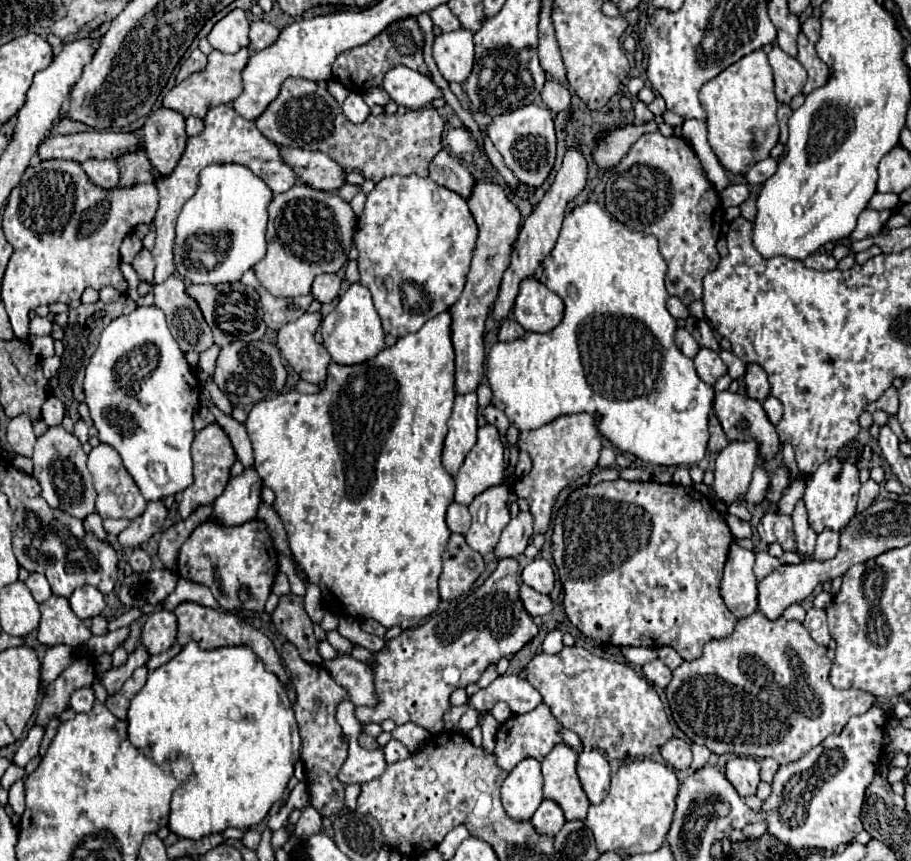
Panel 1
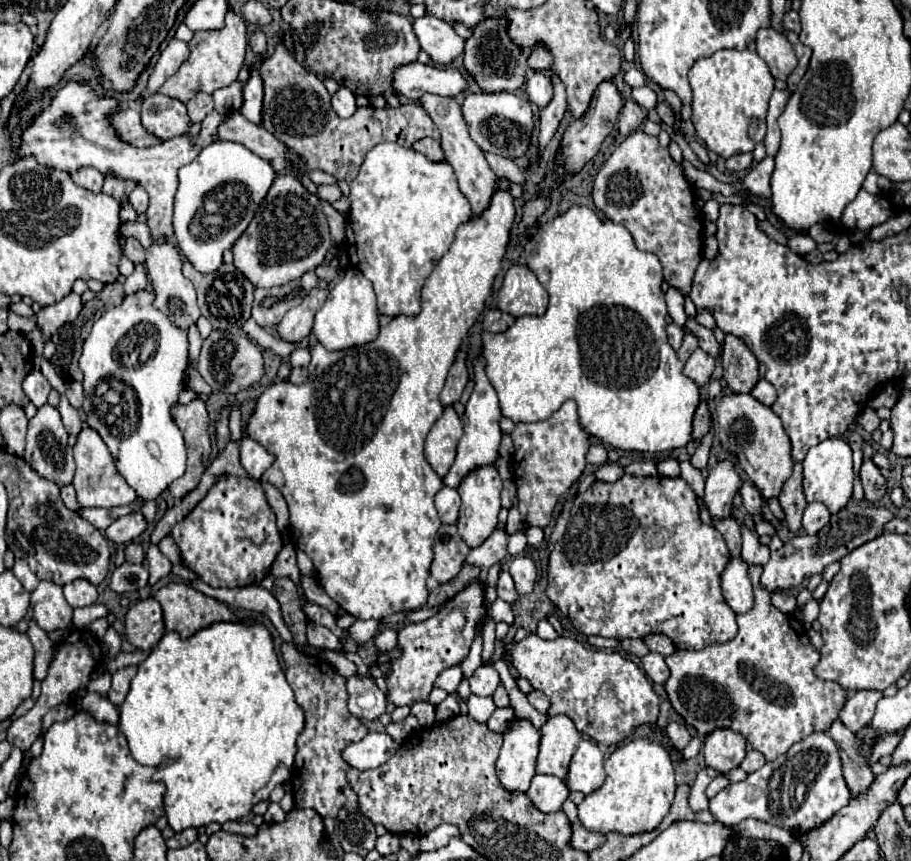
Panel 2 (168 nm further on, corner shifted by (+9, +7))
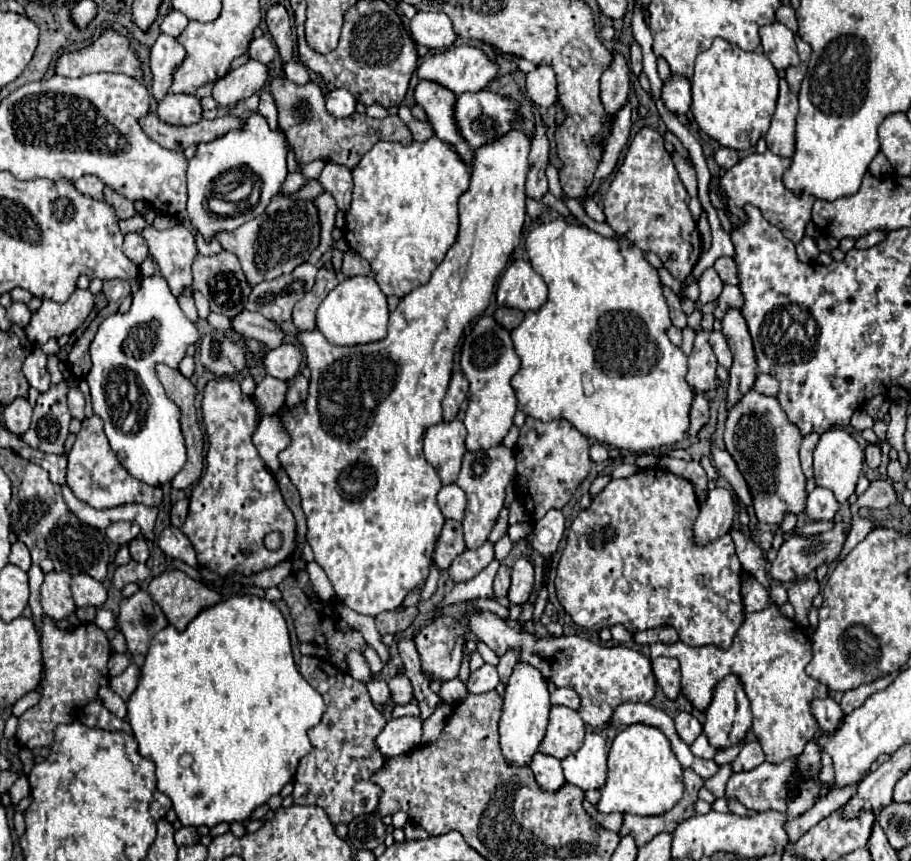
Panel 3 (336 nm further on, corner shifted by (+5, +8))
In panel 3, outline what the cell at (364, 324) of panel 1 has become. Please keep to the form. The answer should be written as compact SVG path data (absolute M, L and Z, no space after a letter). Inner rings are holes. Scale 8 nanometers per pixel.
M369 276L345 278L341 284L337 284L337 288L333 288L327 294L327 298L321 302L317 310L317 330L333 346L355 346L383 340L387 332L387 320L389 310L385 294Z

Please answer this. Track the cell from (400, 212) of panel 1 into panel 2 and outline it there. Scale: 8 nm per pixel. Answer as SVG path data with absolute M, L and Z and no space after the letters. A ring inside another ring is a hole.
M379 143L377 147L373 147L357 177L351 181L351 193L349 193L349 203L351 203L351 211L349 211L349 217L347 217L347 255L349 255L349 261L351 261L351 267L359 269L371 283L373 283L373 289L375 289L375 295L377 295L377 307L383 315L417 315L419 313L419 303L421 303L421 287L425 283L425 279L429 277L429 273L433 271L433 263L443 257L443 253L451 247L453 239L455 239L455 231L461 223L469 221L469 215L471 215L471 205L467 201L467 197L461 193L459 189L459 183L457 183L457 177L455 177L455 171L453 167L447 163L447 161L429 161L423 153L417 153L415 149L407 149L403 145L397 145L397 143Z

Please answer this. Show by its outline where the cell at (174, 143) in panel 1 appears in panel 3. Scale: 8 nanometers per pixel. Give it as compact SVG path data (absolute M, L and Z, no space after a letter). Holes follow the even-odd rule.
M167 94L157 106L157 118L173 126L191 126L201 120L201 106L195 96Z

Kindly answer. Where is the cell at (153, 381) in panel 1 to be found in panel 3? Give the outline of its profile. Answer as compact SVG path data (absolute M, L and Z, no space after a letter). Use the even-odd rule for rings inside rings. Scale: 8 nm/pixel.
M151 276L141 280L129 312L115 312L107 316L91 342L89 354L93 368L87 374L87 384L91 390L93 412L105 422L105 434L123 468L149 486L163 486L165 482L173 480L185 466L185 438L181 432L181 414L179 408L165 396L155 366L167 364L171 368L179 368L179 362L185 358L187 348L197 340L199 330L179 308L177 298L169 292L169 286L165 284L165 278Z

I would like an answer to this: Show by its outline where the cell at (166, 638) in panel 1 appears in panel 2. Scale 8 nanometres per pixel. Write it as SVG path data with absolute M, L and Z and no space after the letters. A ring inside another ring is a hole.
M153 597L129 607L125 615L125 635L133 647L141 651L151 651L163 637L163 633L163 611Z

